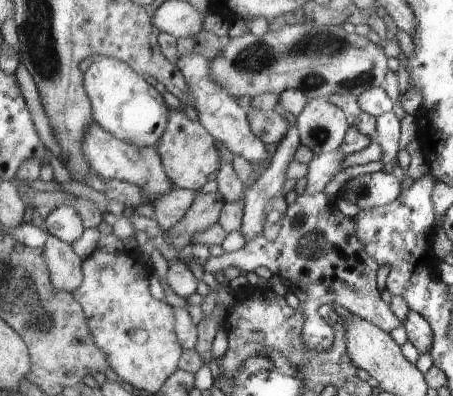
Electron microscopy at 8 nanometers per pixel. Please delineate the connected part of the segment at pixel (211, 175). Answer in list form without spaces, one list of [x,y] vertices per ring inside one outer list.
[[[176,110],[169,115],[167,130],[156,149],[164,161],[164,170],[175,187],[199,192],[206,182],[214,180],[220,168],[221,157],[213,140],[215,139],[199,121],[190,120],[187,115]]]

